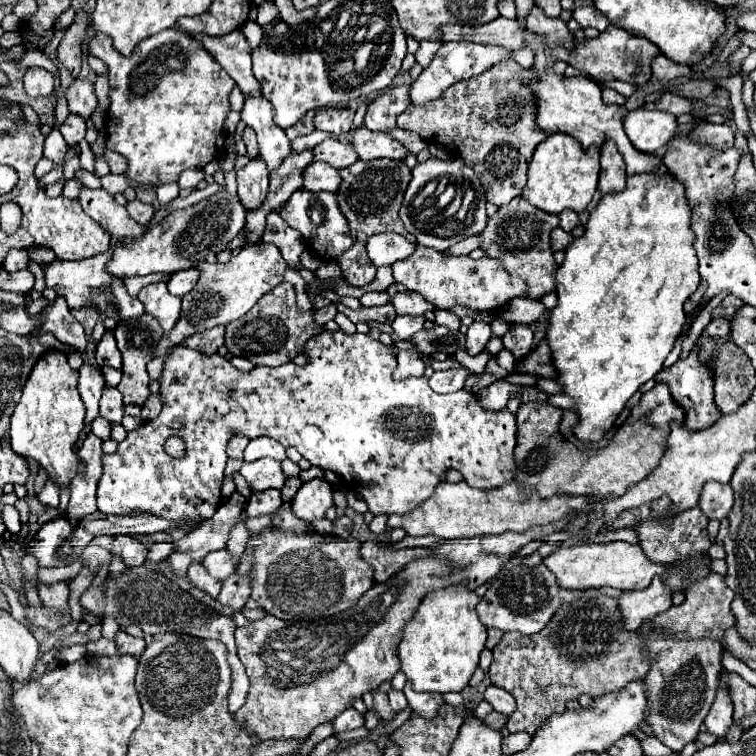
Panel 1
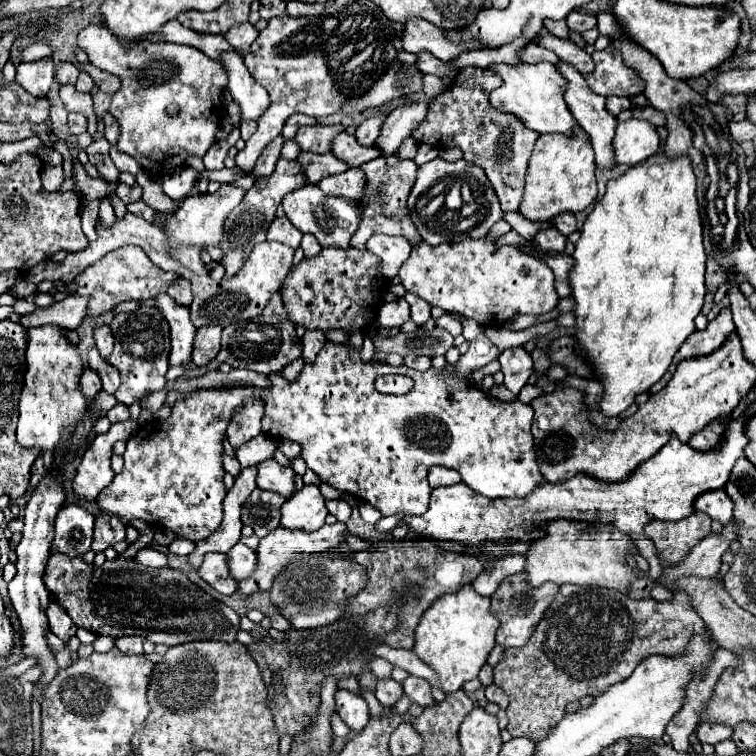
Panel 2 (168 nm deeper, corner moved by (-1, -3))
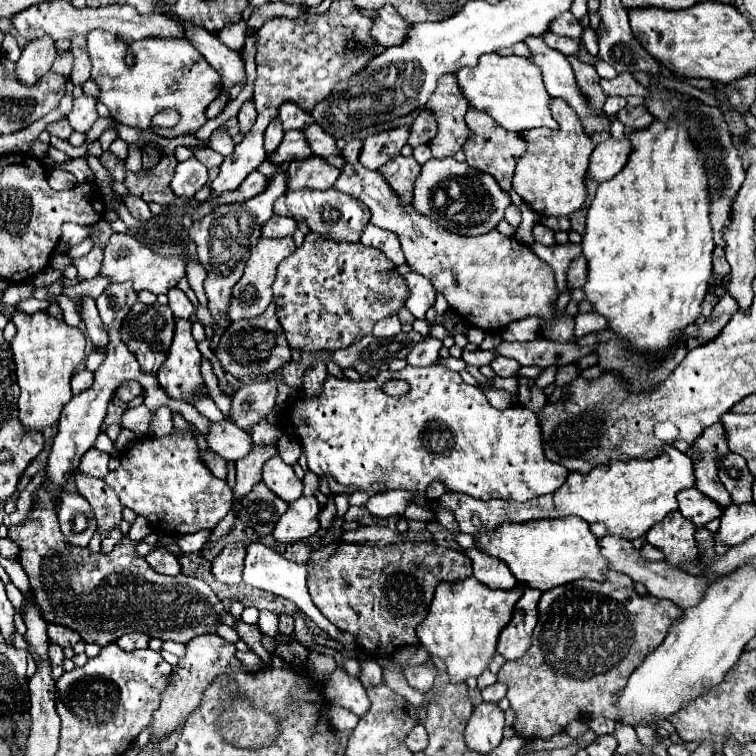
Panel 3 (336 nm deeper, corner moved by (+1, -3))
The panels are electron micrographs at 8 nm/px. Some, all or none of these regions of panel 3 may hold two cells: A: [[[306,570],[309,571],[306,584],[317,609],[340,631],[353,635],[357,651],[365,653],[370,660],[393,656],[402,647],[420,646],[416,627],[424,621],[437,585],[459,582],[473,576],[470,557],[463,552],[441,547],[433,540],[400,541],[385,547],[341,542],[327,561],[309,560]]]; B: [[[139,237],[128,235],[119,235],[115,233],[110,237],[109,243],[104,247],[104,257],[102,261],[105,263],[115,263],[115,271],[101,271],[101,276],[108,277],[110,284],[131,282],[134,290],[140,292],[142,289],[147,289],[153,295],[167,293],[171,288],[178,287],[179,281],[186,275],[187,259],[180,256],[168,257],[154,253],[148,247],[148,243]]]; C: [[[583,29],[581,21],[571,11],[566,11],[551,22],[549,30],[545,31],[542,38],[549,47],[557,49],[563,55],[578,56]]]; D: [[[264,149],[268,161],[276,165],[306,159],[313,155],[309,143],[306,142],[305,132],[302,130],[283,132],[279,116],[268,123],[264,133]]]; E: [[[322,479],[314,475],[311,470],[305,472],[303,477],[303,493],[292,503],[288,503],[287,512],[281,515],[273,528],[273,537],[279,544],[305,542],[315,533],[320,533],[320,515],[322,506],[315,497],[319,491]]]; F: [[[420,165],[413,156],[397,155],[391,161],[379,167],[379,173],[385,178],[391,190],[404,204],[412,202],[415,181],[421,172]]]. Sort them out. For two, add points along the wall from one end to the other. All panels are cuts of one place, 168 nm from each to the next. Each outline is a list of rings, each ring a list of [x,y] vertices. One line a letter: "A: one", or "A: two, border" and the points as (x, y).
A: one
B: one
C: two, border (549, 30), (564, 36), (579, 40)
D: two, border (284, 132), (279, 144), (267, 157)
E: one
F: one

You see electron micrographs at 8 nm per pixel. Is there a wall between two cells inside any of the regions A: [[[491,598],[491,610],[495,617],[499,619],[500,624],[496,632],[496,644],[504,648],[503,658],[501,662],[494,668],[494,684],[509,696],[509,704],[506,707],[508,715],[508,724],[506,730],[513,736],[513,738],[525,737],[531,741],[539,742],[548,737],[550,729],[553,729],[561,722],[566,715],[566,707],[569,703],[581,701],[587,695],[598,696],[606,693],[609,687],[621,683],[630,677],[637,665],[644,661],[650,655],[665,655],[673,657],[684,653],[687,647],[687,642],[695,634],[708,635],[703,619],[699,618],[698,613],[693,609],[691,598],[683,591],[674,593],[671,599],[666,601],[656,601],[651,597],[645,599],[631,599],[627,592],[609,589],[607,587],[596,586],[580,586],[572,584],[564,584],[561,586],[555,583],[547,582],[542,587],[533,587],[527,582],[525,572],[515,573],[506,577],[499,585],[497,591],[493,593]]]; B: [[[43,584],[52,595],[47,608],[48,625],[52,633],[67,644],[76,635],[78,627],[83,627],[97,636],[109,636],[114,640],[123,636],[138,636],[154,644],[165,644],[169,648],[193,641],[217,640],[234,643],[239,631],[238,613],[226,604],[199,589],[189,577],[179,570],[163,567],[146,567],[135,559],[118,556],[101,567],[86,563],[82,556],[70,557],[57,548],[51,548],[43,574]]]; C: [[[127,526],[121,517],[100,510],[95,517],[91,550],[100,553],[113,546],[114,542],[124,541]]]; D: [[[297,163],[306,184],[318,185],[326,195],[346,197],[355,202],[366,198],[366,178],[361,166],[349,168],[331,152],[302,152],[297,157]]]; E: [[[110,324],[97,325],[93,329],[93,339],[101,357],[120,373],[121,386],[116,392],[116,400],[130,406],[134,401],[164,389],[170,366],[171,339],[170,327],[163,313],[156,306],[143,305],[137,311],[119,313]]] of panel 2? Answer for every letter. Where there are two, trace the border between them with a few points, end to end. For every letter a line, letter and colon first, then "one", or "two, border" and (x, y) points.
A: two, border (559, 586), (553, 600), (545, 609), (540, 621), (524, 645), (510, 646), (504, 649)
B: two, border (52, 600), (58, 603), (77, 628)
C: one
D: two, border (349, 168), (336, 174), (327, 175), (317, 184)
E: two, border (109, 325), (114, 343), (112, 350), (103, 357)

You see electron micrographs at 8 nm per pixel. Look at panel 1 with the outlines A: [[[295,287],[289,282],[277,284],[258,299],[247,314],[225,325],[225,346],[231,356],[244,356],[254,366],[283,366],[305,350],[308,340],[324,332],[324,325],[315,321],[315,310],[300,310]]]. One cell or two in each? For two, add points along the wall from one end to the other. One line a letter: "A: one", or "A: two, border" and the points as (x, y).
A: one

